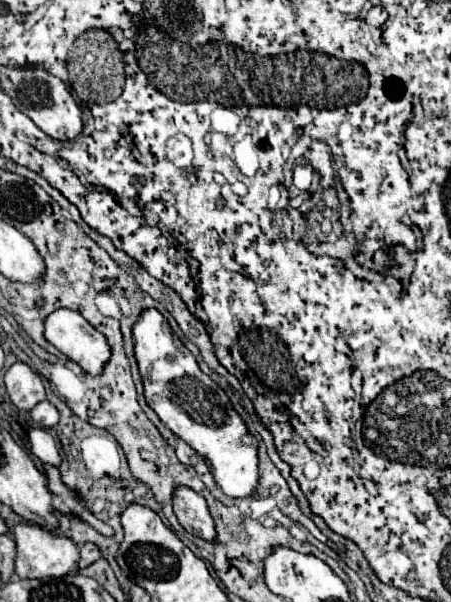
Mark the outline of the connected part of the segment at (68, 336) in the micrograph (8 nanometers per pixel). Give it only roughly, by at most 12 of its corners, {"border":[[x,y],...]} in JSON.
{"border":[[78,311],[46,319],[46,339],[86,373],[112,357],[106,337]]}

